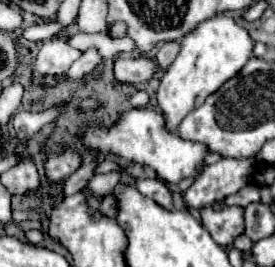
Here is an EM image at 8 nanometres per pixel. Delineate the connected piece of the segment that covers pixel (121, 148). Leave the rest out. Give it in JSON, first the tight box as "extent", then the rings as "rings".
{"extent":[82,109,208,183],"rings":[[[132,109],[128,111],[120,123],[116,123],[112,129],[108,131],[96,131],[96,129],[88,129],[82,137],[84,145],[88,149],[96,149],[102,153],[114,153],[120,155],[128,161],[146,165],[150,169],[156,171],[156,175],[162,181],[168,183],[178,183],[186,177],[198,177],[204,169],[204,157],[208,155],[208,145],[204,143],[194,143],[194,141],[184,141],[180,139],[174,131],[170,131],[166,127],[166,119],[162,113],[154,111],[154,109]]]}

